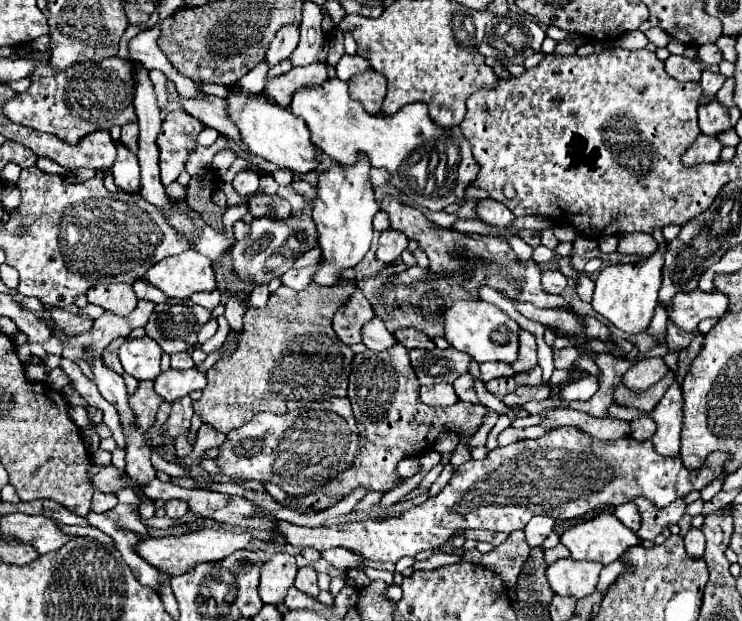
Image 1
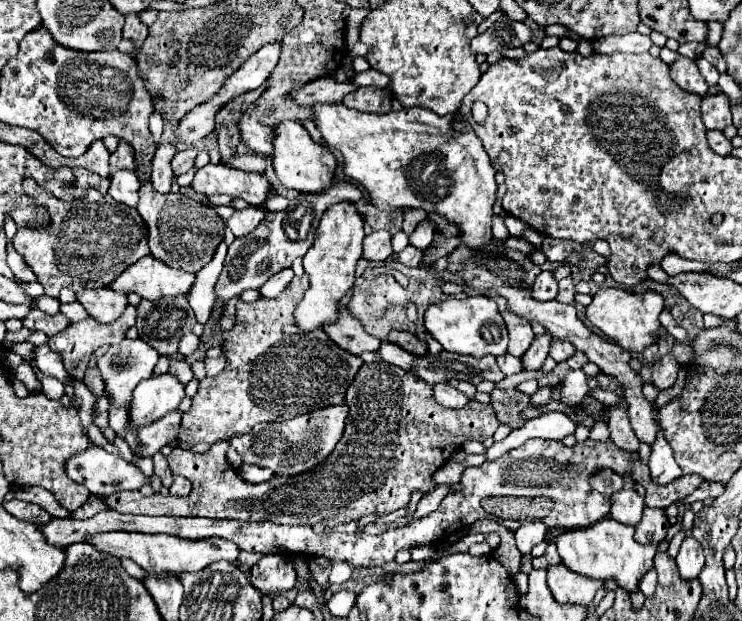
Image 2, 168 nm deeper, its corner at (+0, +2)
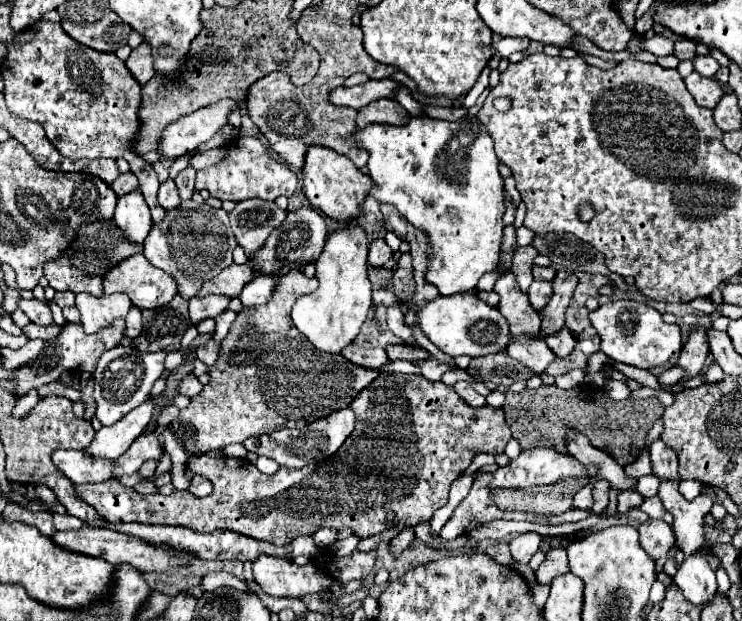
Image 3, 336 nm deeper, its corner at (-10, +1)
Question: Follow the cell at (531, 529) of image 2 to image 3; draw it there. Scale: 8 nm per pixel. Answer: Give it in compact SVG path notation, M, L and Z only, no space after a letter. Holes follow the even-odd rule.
M523 532L519 534L517 538L511 540L509 544L509 550L513 554L513 558L521 564L527 564L531 560L531 556L539 550L539 544L541 544L541 534L537 532Z

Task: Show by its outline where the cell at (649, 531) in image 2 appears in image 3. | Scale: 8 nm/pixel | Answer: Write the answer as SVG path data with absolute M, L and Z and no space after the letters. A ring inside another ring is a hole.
M649 518L647 522L643 522L639 526L639 534L641 534L641 546L655 560L665 556L675 544L675 534L665 520L651 520Z

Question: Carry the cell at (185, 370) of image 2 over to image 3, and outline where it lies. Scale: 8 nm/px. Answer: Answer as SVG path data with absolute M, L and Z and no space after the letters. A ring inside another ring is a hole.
M189 374L189 376L183 378L181 384L179 384L179 392L185 394L185 396L195 396L195 394L201 392L201 388L203 388L203 386L201 386L201 382L197 380L195 374Z

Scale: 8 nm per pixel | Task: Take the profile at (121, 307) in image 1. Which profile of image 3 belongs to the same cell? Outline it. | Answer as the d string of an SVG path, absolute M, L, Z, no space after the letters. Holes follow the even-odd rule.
M77 294L77 308L81 312L81 324L87 334L109 326L117 318L125 318L131 308L131 298L127 294Z

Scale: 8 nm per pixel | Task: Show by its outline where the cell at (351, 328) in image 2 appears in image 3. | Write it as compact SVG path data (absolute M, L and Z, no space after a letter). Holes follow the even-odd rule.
M355 342L343 348L343 356L349 362L357 366L365 366L365 368L379 368L387 362L387 354L383 348L361 348Z

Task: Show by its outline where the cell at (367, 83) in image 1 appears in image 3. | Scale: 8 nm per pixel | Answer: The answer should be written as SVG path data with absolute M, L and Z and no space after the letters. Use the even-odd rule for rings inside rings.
M379 98L379 100L371 102L371 106L363 106L361 110L357 110L357 126L359 128L363 128L371 122L401 126L407 120L409 120L407 110L403 110L403 106L399 106L399 102L393 98Z

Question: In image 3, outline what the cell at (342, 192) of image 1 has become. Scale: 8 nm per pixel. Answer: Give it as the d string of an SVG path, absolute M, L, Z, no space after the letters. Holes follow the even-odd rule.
M345 224L329 234L321 256L315 262L319 288L297 300L291 312L297 330L311 338L323 352L339 354L359 334L371 308L371 280L367 276L367 232L359 224Z

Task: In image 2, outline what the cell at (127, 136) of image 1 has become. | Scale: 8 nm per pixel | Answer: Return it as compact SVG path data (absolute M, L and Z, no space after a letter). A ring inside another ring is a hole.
M119 141L117 151L109 157L109 179L115 175L115 171L119 169L135 169L135 161L133 161L133 149L129 149L129 145L125 145L123 141Z

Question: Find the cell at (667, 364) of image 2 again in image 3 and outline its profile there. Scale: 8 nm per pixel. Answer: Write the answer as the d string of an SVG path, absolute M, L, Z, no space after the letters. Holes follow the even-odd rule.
M693 330L677 362L677 366L683 368L683 380L689 380L703 370L707 362L707 354L709 354L709 346L707 346L705 330Z

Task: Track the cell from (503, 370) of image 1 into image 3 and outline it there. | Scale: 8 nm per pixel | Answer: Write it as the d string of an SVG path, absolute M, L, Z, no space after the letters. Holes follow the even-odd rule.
M541 338L531 342L511 342L505 352L511 358L523 362L535 374L541 374L555 360L555 354L551 354L551 348L547 348Z

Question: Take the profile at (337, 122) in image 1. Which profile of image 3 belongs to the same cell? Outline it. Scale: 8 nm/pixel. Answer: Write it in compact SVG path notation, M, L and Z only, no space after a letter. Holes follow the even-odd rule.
M411 116L409 122L403 124L403 126L371 124L371 126L365 126L365 128L357 128L355 134L353 134L353 140L355 140L355 144L359 148L369 152L369 164L367 166L369 166L369 176L373 180L373 188L369 190L369 196L373 196L381 204L393 206L415 228L425 230L429 234L429 244L431 244L429 256L431 256L431 262L429 262L429 268L427 268L427 274L425 274L427 282L435 284L437 290L443 296L451 296L451 294L459 294L459 292L467 292L467 290L475 288L479 278L485 272L491 272L497 266L497 262L499 262L501 236L503 236L503 222L501 222L501 218L505 214L505 182L503 182L503 176L499 174L499 158L497 158L497 154L493 150L493 138L485 130L485 126L477 118L465 118L465 120L459 120L459 122L447 122L447 120L435 120L435 118L429 118L429 116Z

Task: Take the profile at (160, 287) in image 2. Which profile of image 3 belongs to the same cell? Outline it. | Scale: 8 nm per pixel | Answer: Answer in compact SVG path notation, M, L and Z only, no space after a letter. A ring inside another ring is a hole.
M135 254L109 270L103 278L103 290L105 294L127 294L141 310L159 308L177 296L175 278L153 266L141 254Z

